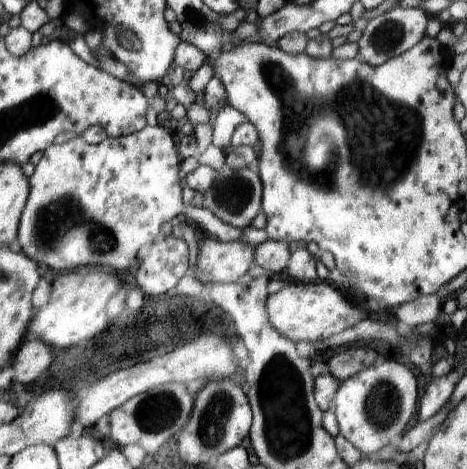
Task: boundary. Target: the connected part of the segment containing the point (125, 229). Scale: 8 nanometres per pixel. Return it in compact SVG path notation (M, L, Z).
M149 125L141 132L126 136L126 137L107 137L103 143L95 146L87 143L83 136L77 136L73 140L59 145L53 143L49 149L44 152L44 156L37 165L35 173L30 177L31 181L31 196L30 202L27 205L25 214L22 218L22 227L20 228L20 243L22 244L22 251L31 255L32 259L39 261L39 263L47 263L53 269L59 271L67 271L67 269L82 269L88 270L91 265L111 265L117 271L129 271L131 267L135 269L142 258L144 252L155 241L158 241L163 236L163 225L168 221L173 221L176 217L181 218L186 212L185 201L183 201L183 191L185 191L185 181L181 180L181 164L183 158L177 153L177 143L173 139L173 135L157 125Z

